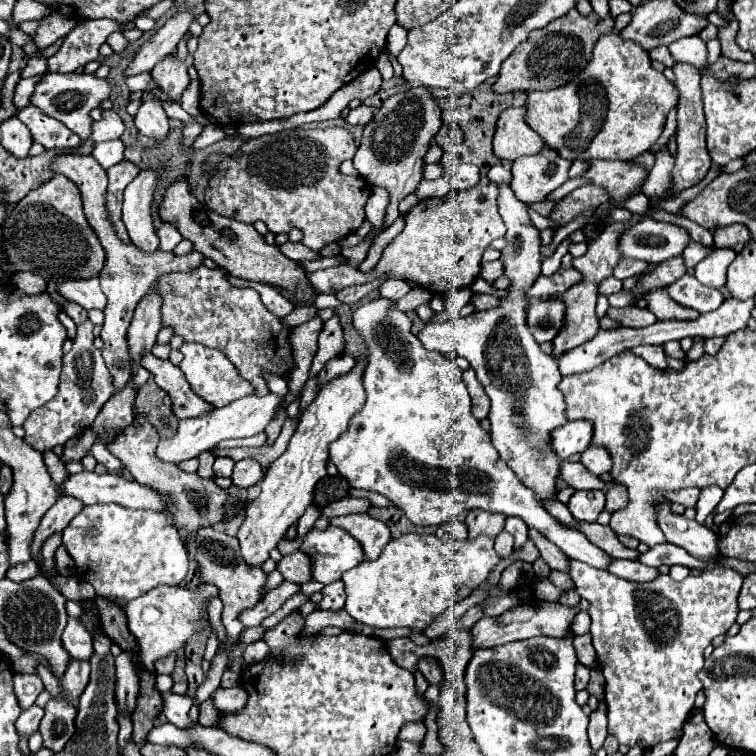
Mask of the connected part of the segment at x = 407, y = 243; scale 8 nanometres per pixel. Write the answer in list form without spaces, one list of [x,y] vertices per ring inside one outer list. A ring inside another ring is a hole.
[[[478,183],[466,191],[454,191],[448,197],[422,199],[408,215],[404,231],[384,249],[382,259],[370,273],[360,273],[354,265],[340,265],[308,273],[308,283],[316,293],[338,293],[344,287],[362,285],[388,273],[406,277],[432,293],[450,293],[456,287],[468,287],[480,275],[484,249],[498,237],[506,235],[506,225],[498,215],[498,187]]]

